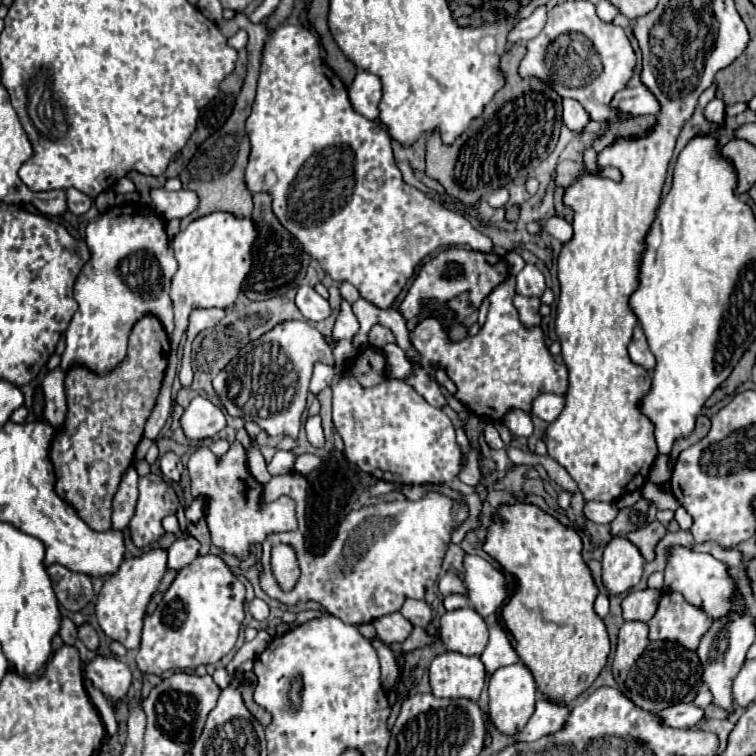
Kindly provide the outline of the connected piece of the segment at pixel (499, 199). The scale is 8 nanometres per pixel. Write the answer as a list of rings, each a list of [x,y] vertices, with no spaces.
[[[496,189],[490,197],[488,197],[488,203],[490,207],[498,209],[498,207],[504,207],[508,203],[508,189]]]

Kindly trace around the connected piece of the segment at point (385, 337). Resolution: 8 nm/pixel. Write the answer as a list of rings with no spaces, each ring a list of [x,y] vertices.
[[[380,324],[374,325],[368,334],[369,344],[377,349],[384,348],[388,343],[396,343],[392,331]]]

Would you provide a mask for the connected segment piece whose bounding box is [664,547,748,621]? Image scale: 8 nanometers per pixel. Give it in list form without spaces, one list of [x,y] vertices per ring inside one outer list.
[[[684,547],[672,549],[668,567],[664,571],[664,589],[680,591],[690,605],[702,609],[712,621],[726,617],[728,613],[738,613],[738,615],[748,613],[748,605],[744,597],[738,595],[738,585],[734,577],[730,577],[728,567],[710,555],[696,553],[692,549],[684,549]]]

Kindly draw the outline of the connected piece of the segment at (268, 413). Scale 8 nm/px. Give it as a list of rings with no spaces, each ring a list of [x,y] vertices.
[[[282,321],[256,341],[244,345],[240,353],[214,379],[214,389],[234,417],[258,423],[270,435],[290,435],[298,439],[300,417],[306,409],[306,393],[316,361],[334,365],[332,347],[308,321]]]

